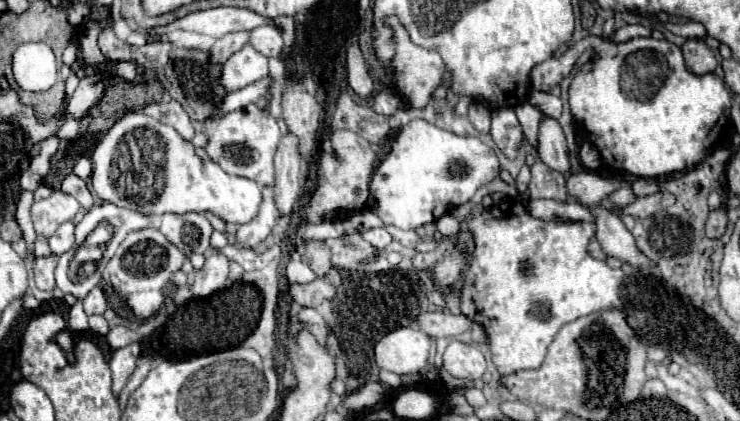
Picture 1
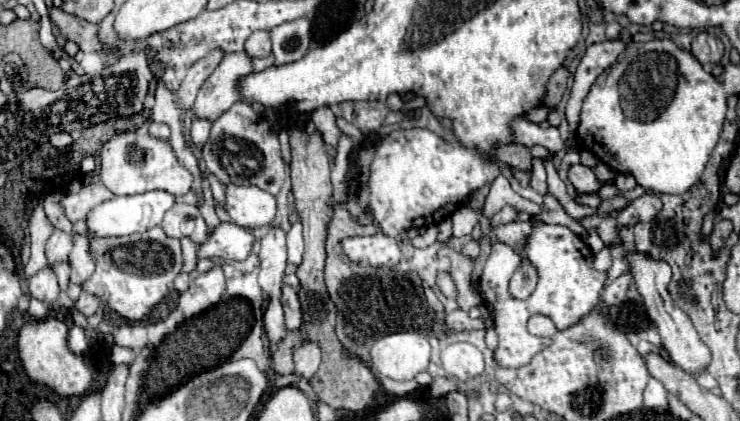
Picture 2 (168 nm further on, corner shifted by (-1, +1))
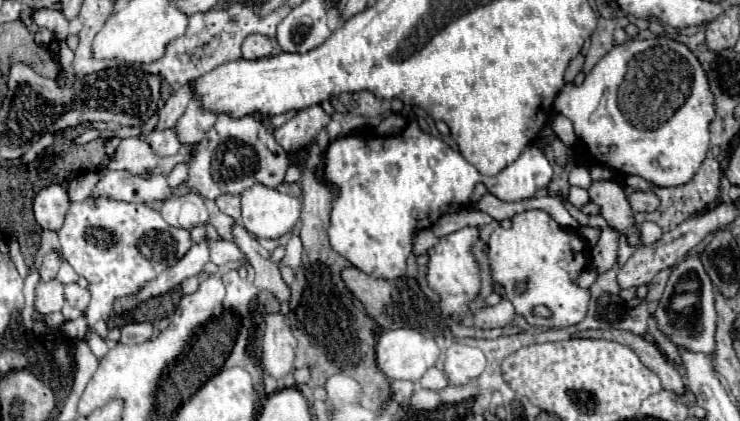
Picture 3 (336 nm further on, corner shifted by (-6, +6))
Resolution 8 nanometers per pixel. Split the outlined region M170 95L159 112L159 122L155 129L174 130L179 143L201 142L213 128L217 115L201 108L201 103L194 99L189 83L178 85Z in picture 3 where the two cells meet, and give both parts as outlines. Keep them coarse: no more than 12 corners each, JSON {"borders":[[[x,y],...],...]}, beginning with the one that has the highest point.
{"borders":[[[189,83],[178,85],[159,112],[157,131],[172,129],[188,102]],[[192,99],[172,130],[179,143],[201,142],[216,114]]]}

